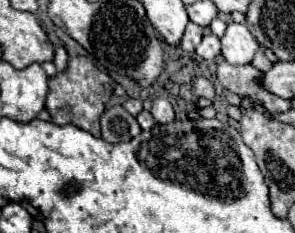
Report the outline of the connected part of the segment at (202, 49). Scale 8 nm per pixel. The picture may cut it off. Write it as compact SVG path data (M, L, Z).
M206 34L202 42L196 46L196 54L204 60L214 60L220 54L220 40L214 34Z

